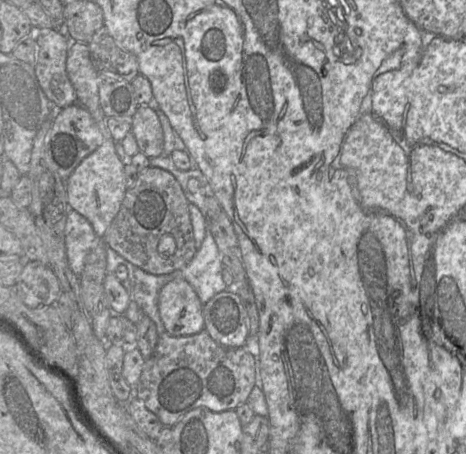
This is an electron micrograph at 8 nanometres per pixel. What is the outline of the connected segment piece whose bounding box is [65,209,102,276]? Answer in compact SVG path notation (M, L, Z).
M70 210L65 226L65 246L70 268L80 276L86 257L102 240L92 224L75 210Z

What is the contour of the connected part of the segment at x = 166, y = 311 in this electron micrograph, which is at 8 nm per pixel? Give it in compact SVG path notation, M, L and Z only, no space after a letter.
M175 278L159 291L160 319L171 336L190 336L204 331L202 308L199 297L185 279Z

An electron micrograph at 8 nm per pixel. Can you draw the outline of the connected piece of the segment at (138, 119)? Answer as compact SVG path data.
M139 105L132 118L131 132L136 138L139 151L148 158L162 155L164 134L154 109L148 105Z

